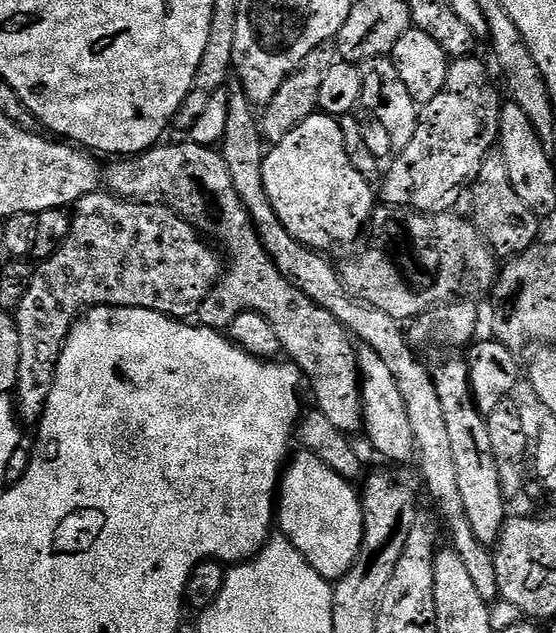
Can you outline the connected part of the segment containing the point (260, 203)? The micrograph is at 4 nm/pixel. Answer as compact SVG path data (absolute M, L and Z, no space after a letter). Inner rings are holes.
M231 83L228 91L230 93L228 126L224 130L220 151L224 162L228 162L230 167L232 186L236 186L236 194L240 194L240 202L244 202L244 206L250 215L250 221L254 223L254 229L258 232L258 241L264 246L264 250L270 255L272 262L280 270L280 274L284 274L284 278L288 278L288 282L292 282L300 291L308 294L308 298L312 298L312 302L316 302L316 306L324 306L324 310L328 310L328 314L332 314L332 318L336 318L336 322L340 322L350 331L351 337L354 337L361 345L376 350L376 354L380 354L380 359L388 365L392 378L396 378L396 386L400 386L400 394L404 398L404 406L408 406L408 423L412 425L412 438L414 439L415 449L418 449L420 470L423 478L426 479L426 488L448 526L452 540L451 549L463 559L464 570L471 576L471 581L475 584L475 589L479 592L480 598L483 598L489 604L496 602L499 599L499 582L496 577L494 556L491 549L476 538L476 534L472 531L472 526L469 525L467 510L464 509L464 500L460 493L460 486L457 485L456 462L453 461L453 449L448 435L448 425L444 419L444 409L440 407L440 394L436 394L436 382L431 369L428 364L426 368L425 362L414 353L414 348L410 345L411 337L408 332L408 337L406 337L406 332L402 329L405 327L399 320L392 318L392 314L384 314L384 310L376 310L376 306L366 304L363 300L358 299L350 291L349 286L343 282L341 271L337 267L333 268L326 261L329 259L323 253L316 252L308 245L300 243L296 238L292 238L292 234L288 234L288 230L284 230L284 222L280 222L276 210L272 210L272 198L268 198L268 190L264 190L264 162L266 161L267 149L265 147L262 148L264 137L260 131L260 120L256 115L255 105L251 104L249 98L246 97L246 92L242 89L240 83Z

